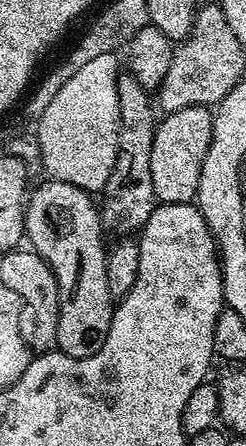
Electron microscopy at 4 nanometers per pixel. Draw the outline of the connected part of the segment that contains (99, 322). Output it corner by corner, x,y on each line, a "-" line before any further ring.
46,179
38,190
29,194
26,203
25,240
29,248
43,258
55,273
59,284
59,331
57,348
70,357
87,357
96,355
100,347
104,347
104,339
108,335
108,327
112,323
116,305
108,291
108,275
106,274
107,246
102,246
104,226
99,206
89,192
72,183

